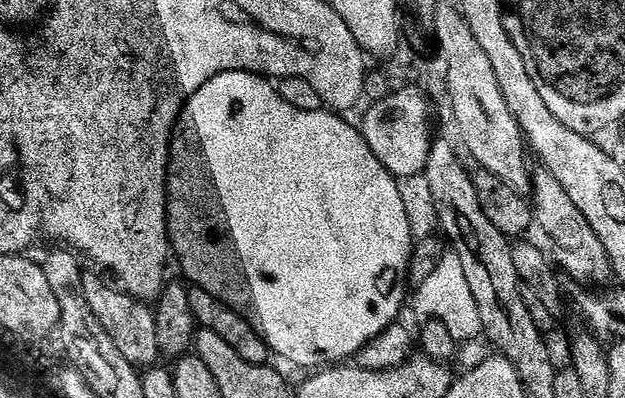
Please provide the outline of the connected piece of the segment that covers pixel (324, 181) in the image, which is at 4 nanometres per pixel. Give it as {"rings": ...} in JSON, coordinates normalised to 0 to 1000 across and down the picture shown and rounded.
{"rings":[[[398,178],[350,183],[309,236],[290,279],[286,347],[274,379],[267,452],[270,523],[270,608],[275,638],[290,658],[290,681],[307,719],[323,721],[371,781],[381,781],[418,842],[432,884],[475,922],[518,927],[563,905],[606,837],[643,799],[642,769],[650,769],[654,648],[661,633],[664,588],[654,563],[654,530],[642,492],[637,452],[594,384],[576,327],[557,309],[557,296],[526,274],[486,279],[459,264],[446,244],[442,216],[426,191],[403,188]]]}

